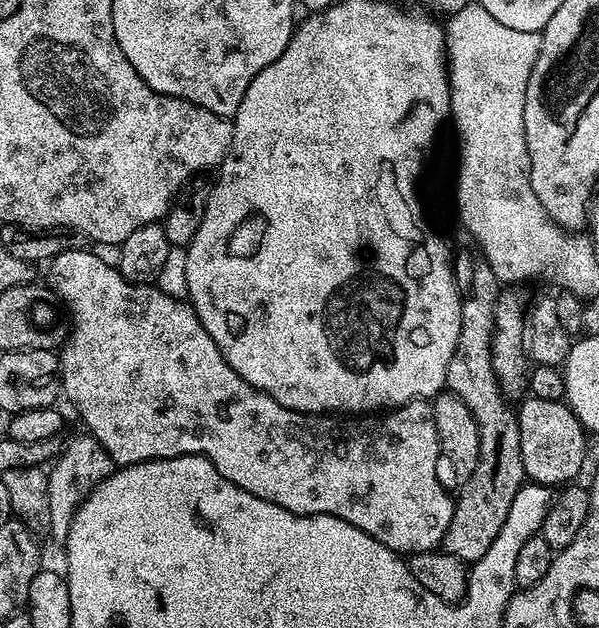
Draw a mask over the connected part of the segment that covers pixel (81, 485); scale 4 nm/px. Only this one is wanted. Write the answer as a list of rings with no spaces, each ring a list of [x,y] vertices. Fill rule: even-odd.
[[[81,433],[78,439],[73,439],[70,443],[66,442],[64,444],[61,454],[57,456],[55,462],[47,471],[47,494],[51,507],[48,538],[53,538],[57,545],[64,544],[78,505],[89,496],[98,483],[102,483],[104,479],[113,474],[114,470],[113,460],[99,445],[99,441],[95,441],[93,435]]]

